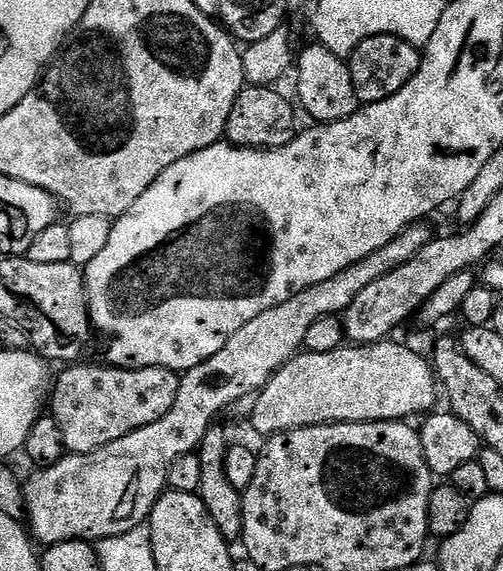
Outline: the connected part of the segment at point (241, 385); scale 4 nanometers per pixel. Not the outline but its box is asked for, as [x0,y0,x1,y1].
[24,223,432,547]

